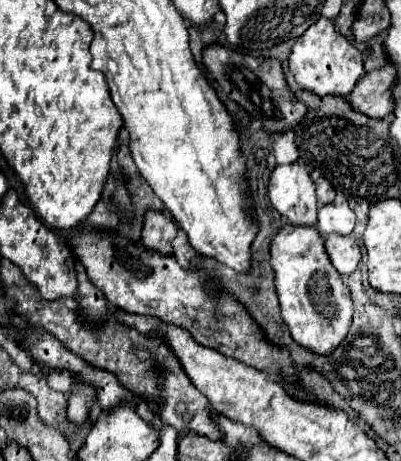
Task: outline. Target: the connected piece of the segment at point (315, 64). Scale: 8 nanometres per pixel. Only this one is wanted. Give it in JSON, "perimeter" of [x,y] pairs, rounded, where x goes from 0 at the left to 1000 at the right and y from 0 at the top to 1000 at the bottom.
{"perimeter":[[[798,39],[738,87],[723,117],[723,152],[743,182],[753,182],[773,200],[788,200],[793,208],[868,208],[908,161],[908,134],[903,117],[833,61],[833,48],[818,39]]]}

